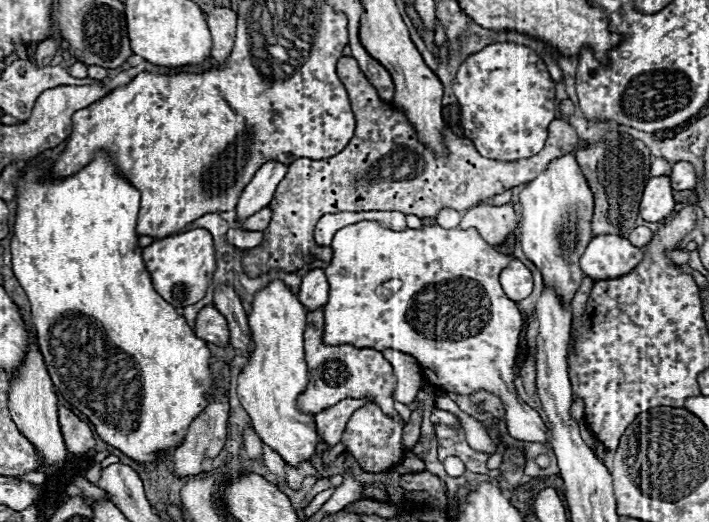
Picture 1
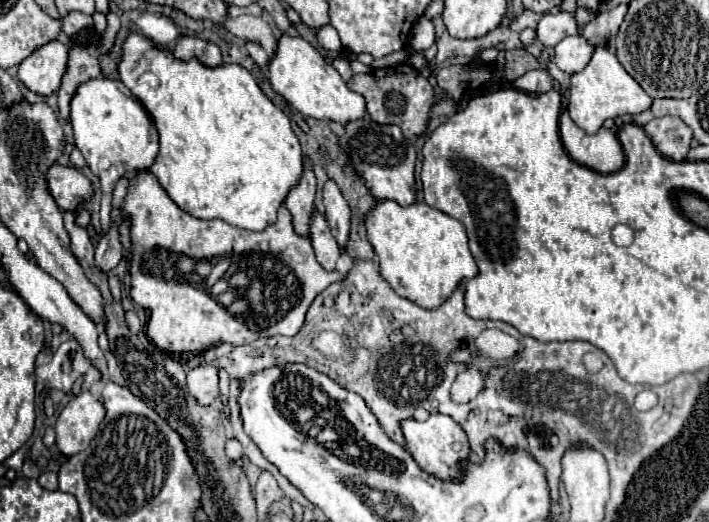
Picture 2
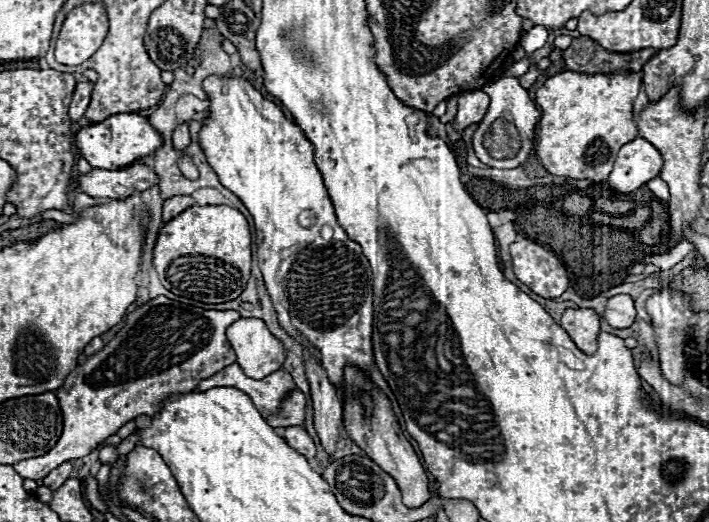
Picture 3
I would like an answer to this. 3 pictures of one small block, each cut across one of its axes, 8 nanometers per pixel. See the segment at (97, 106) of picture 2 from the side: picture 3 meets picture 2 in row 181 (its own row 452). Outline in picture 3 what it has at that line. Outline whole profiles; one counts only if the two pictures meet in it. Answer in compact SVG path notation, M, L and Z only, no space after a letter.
M102 446L102 450L100 450L100 464L116 466L116 462L118 462L116 446Z

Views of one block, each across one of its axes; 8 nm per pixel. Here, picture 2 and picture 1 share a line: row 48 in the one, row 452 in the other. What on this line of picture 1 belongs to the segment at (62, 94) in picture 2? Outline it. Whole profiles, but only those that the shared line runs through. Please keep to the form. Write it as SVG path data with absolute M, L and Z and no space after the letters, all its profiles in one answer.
M64 406L58 408L58 414L60 414L60 428L64 434L64 442L66 442L68 452L88 454L96 444L90 426L86 422L82 422L74 412L70 412Z

